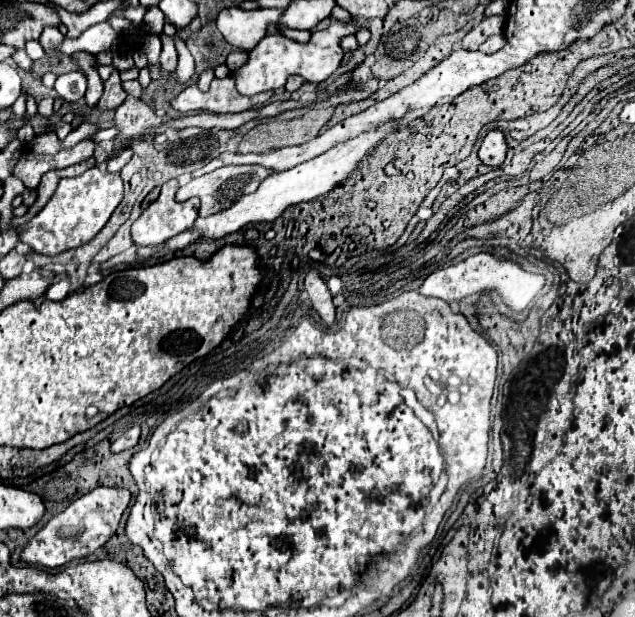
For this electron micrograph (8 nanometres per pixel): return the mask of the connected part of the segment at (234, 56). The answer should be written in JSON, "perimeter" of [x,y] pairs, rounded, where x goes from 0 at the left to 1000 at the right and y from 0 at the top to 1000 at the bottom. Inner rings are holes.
{"perimeter":[[[380,81],[364,84],[364,88],[357,91],[357,110],[361,110],[364,117],[370,117],[373,110],[380,110],[386,100],[389,100],[389,88],[380,84]]]}

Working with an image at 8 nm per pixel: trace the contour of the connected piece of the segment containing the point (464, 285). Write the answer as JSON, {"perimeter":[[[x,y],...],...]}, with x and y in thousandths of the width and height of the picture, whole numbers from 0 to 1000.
{"perimeter":[[[757,408],[748,415],[732,418],[723,428],[713,431],[701,431],[694,438],[679,441],[666,460],[660,464],[660,476],[666,480],[682,480],[682,483],[694,483],[704,493],[723,493],[726,486],[732,486],[742,476],[761,476],[761,473],[783,473],[783,480],[789,483],[789,489],[808,506],[808,509],[820,509],[827,506],[836,489],[846,483],[846,476],[855,470],[858,464],[858,447],[855,444],[836,444],[830,438],[824,438],[814,425],[780,415],[773,408]]]}

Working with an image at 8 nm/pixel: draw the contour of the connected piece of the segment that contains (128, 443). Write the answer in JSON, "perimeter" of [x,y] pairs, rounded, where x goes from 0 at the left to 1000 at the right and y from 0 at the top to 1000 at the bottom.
{"perimeter":[[[209,690],[203,694],[194,707],[187,707],[178,720],[175,720],[175,733],[194,733],[200,726],[209,726],[216,716],[219,716],[219,690]]]}

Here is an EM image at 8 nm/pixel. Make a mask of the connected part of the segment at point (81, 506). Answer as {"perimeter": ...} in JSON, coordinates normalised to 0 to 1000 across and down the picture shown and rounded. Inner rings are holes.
{"perimeter":[[[150,791],[118,810],[96,833],[83,836],[36,888],[33,908],[52,917],[93,921],[118,904],[134,904],[159,888],[184,859],[187,843],[203,820],[206,801],[197,791]]]}

